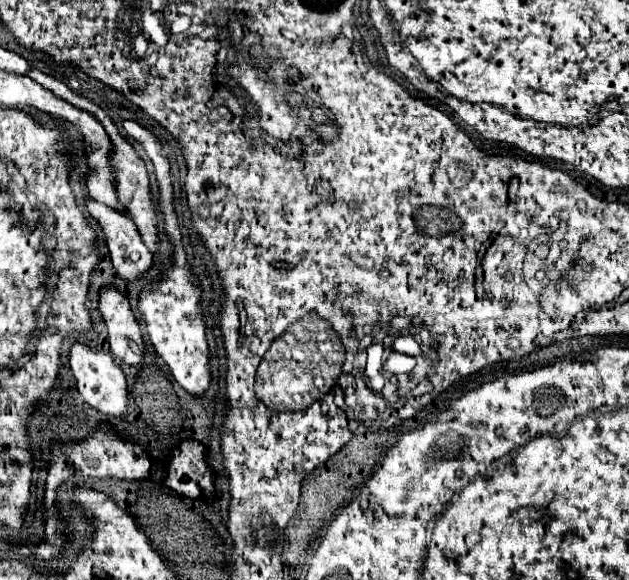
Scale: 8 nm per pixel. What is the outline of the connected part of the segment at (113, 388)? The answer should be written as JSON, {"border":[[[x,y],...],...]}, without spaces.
{"border":[[[74,341],[70,347],[70,369],[72,375],[76,377],[80,395],[90,407],[98,409],[106,417],[122,417],[126,413],[126,401],[128,401],[126,377],[110,353],[102,351],[100,347],[92,347],[90,343]]]}

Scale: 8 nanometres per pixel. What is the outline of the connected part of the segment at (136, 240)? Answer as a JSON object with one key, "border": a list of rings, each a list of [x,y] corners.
{"border":[[[86,195],[86,209],[88,213],[92,215],[92,219],[102,227],[104,231],[104,237],[106,237],[106,245],[108,245],[108,251],[110,251],[110,259],[112,259],[112,265],[116,269],[116,273],[126,279],[126,281],[132,281],[136,279],[140,273],[148,271],[148,267],[152,265],[152,253],[148,251],[148,247],[142,243],[140,235],[138,235],[138,229],[134,227],[134,221],[120,215],[116,209],[92,199]]]}

